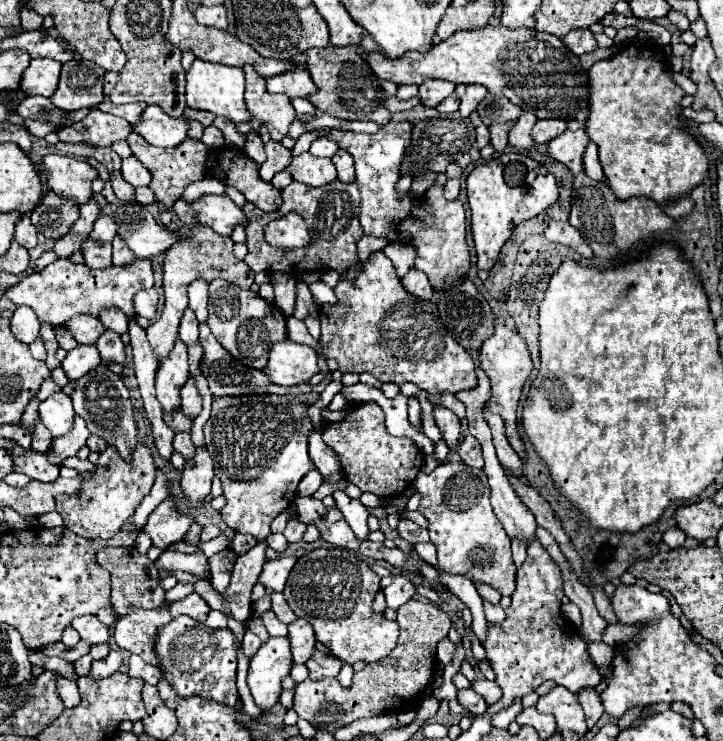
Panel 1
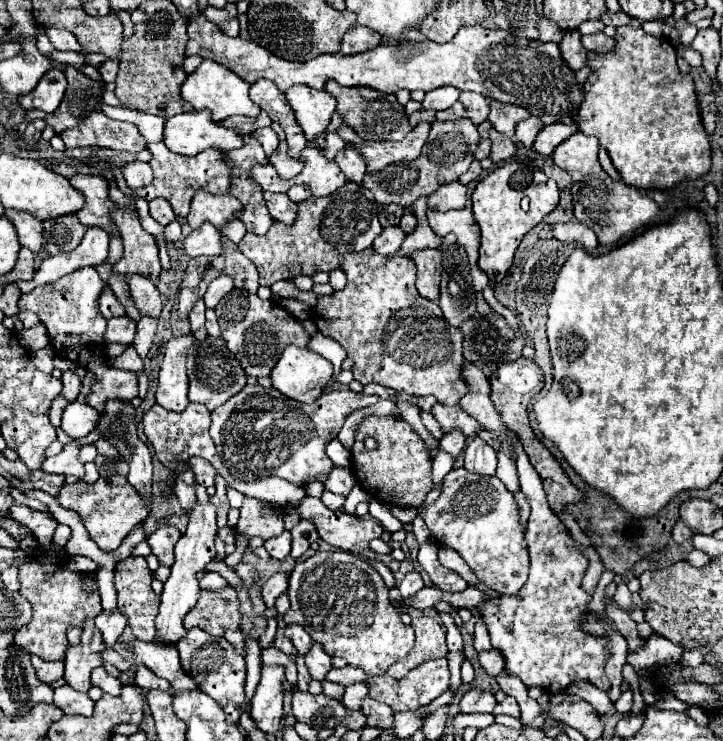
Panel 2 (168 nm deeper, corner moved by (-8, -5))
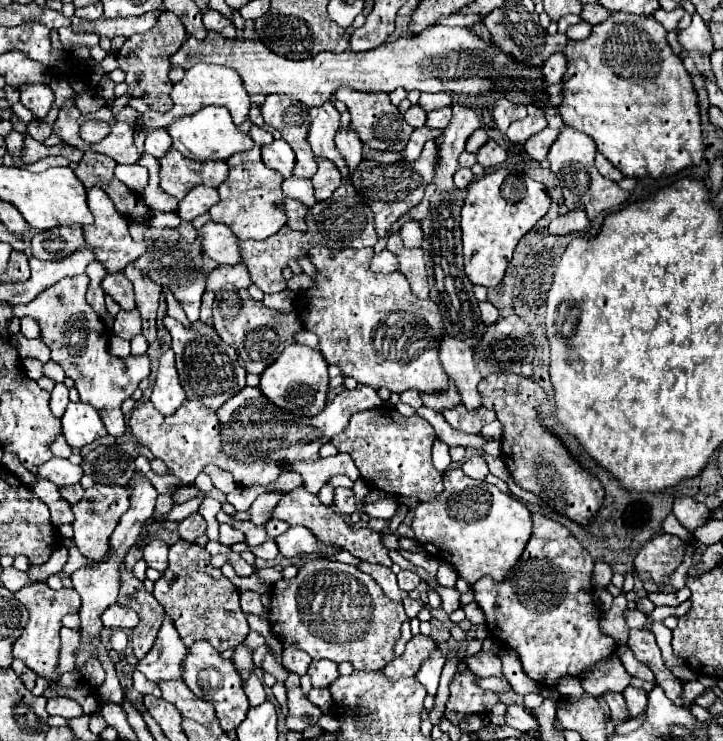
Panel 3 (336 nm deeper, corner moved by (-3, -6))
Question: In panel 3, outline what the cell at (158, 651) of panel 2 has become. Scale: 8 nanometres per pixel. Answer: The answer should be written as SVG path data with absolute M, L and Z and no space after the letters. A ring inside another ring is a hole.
M161 682L161 698L171 702L185 718L195 720L199 724L211 724L215 720L215 710L211 702L203 702L197 698L183 682Z

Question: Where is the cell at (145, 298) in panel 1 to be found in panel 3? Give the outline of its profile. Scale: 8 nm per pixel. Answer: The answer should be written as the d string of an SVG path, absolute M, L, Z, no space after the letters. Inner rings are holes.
M119 272L119 274L107 274L101 282L101 288L105 294L109 294L123 310L135 308L135 296L133 296L133 284Z

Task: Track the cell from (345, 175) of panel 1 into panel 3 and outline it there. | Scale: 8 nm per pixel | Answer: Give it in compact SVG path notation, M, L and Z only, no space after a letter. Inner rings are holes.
M341 128L335 136L335 144L339 148L339 152L345 156L349 170L353 172L355 166L363 160L363 142L359 140L359 136L355 136L355 130Z

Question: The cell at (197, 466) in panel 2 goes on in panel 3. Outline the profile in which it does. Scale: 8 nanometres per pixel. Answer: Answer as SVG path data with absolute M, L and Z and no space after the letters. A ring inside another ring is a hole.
M211 464L205 466L203 472L209 474L209 478L213 480L213 486L219 488L221 492L229 494L229 492L235 488L235 480L233 480L233 474L231 474L231 472L221 470L221 468L217 468L217 466L211 466Z

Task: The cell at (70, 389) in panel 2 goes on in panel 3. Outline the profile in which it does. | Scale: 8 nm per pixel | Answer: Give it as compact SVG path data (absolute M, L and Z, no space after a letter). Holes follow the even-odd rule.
M55 384L53 392L51 392L51 412L57 418L61 418L65 408L67 408L67 404L69 404L69 394L67 394L65 384Z

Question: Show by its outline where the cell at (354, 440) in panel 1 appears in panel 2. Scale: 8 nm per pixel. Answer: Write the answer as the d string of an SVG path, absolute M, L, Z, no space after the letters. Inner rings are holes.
M366 417L356 431L356 443L352 447L352 471L358 481L358 485L372 497L378 499L384 505L398 505L398 507L420 507L426 493L432 489L432 459L428 455L428 449L424 441L412 431L412 427L406 421L396 421L394 417ZM372 435L378 443L374 451L368 451L364 447L364 437Z

